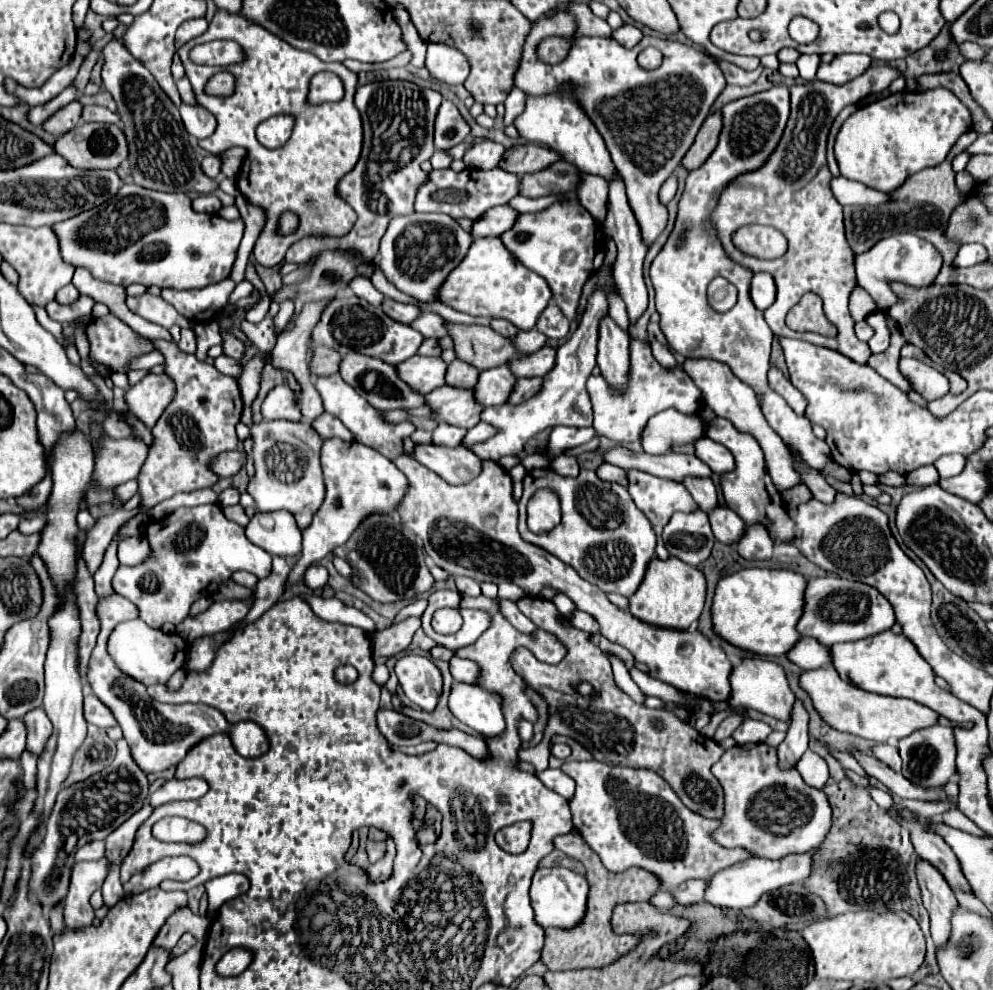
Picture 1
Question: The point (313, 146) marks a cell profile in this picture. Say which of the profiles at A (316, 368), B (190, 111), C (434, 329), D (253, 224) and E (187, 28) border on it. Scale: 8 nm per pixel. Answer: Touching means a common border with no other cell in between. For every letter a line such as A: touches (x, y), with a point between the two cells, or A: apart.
A: apart
B: touches (214, 119)
C: apart
D: touches (265, 218)
E: touches (193, 38)

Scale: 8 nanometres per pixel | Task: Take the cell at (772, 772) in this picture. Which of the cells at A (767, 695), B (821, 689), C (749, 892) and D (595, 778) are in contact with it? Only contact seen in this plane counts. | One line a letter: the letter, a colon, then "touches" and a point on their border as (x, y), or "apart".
A: apart
B: apart
C: touches (782, 856)
D: touches (724, 846)

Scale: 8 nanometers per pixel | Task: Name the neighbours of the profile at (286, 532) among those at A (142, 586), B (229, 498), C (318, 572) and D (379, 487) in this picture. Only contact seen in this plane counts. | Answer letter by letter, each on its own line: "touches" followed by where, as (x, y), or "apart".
A: touches (256, 544)
B: apart
C: apart
D: touches (302, 542)

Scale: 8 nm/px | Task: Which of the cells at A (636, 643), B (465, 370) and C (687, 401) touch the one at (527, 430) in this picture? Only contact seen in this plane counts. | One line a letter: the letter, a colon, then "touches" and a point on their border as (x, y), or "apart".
A: touches (489, 459)
B: apart
C: touches (589, 399)

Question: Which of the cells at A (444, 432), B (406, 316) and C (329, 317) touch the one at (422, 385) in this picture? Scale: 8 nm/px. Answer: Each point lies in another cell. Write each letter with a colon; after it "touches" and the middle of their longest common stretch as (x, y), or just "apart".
A: apart
B: apart
C: touches (405, 359)

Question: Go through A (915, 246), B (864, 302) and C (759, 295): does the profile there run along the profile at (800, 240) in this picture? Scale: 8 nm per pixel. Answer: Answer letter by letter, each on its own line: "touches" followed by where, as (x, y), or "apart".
A: touches (854, 271)
B: touches (848, 305)
C: touches (775, 286)

